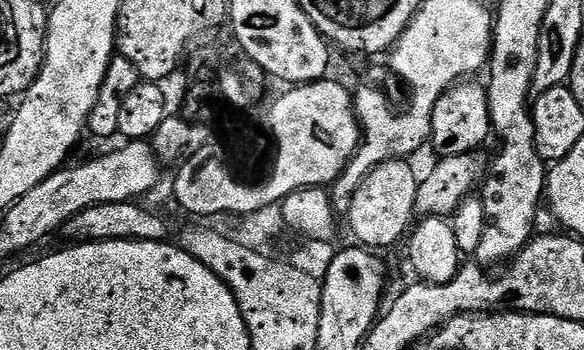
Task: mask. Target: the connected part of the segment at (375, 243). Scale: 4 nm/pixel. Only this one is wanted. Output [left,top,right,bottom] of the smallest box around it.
[350,160,419,248]

